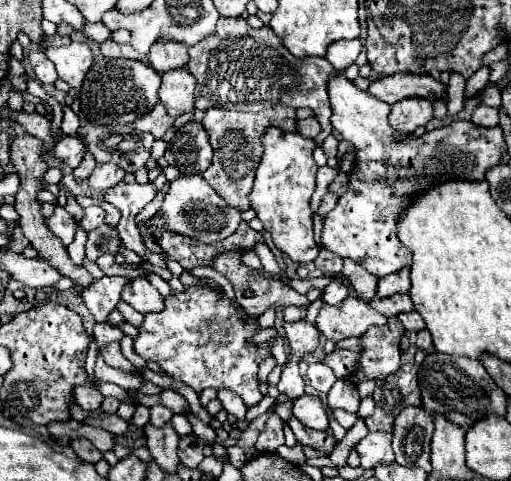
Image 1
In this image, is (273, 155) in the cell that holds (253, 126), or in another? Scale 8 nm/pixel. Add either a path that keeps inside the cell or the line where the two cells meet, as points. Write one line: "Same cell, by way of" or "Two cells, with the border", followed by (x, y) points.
Two cells, with the border (251, 208), (249, 193), (251, 192), (258, 166), (265, 150), (262, 138), (266, 135), (267, 129), (279, 128), (281, 131), (286, 132), (298, 131)

